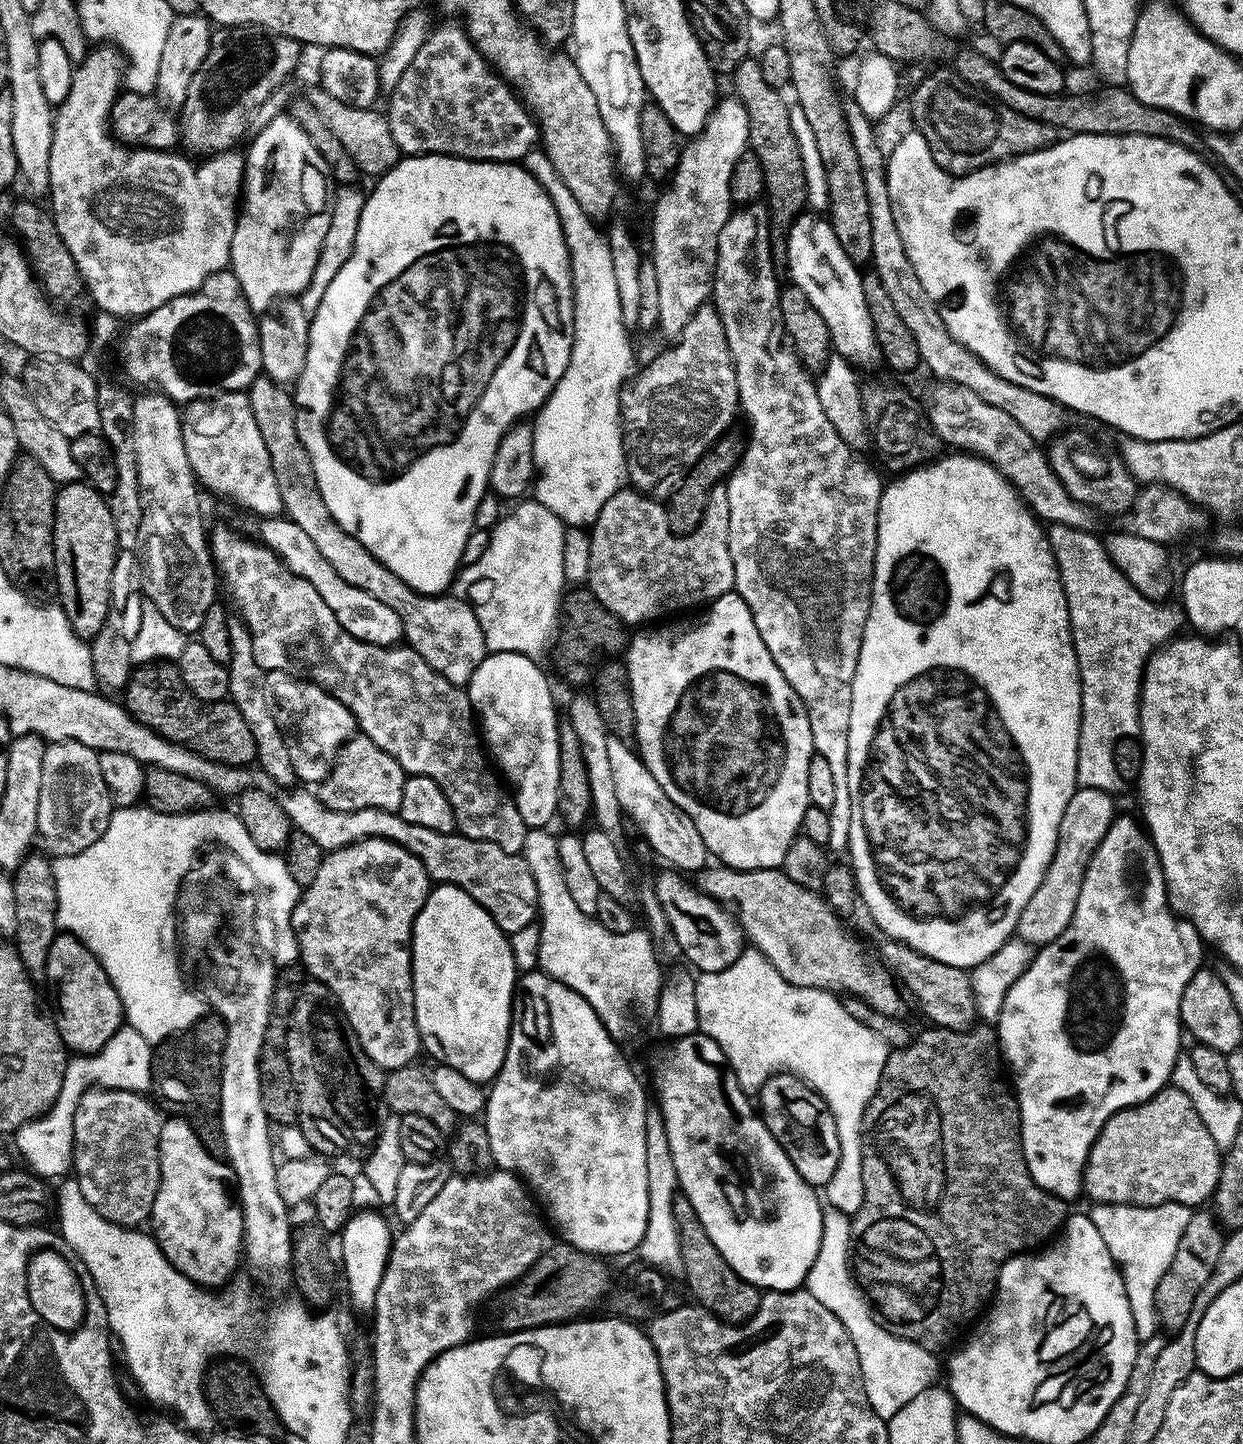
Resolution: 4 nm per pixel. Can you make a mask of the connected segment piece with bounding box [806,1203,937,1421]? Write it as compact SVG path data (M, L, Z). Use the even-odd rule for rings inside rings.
M825 1203L822 1207L822 1242L808 1271L806 1291L814 1294L814 1298L818 1298L818 1302L822 1302L822 1306L826 1306L826 1310L830 1310L830 1314L837 1316L842 1326L846 1326L850 1342L854 1342L854 1350L858 1350L866 1398L878 1418L888 1421L898 1414L898 1410L902 1410L902 1406L906 1406L906 1402L937 1383L936 1360L932 1357L935 1355L920 1344L890 1334L890 1330L875 1320L854 1281L851 1250L851 1219L842 1210Z

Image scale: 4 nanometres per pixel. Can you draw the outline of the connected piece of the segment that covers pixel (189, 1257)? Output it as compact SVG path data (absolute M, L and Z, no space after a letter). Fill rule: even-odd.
M165 1119L160 1126L160 1185L152 1207L150 1232L168 1261L183 1276L201 1288L216 1290L227 1285L237 1275L236 1267L242 1264L244 1222L243 1210L237 1197L236 1176L229 1163L204 1149L204 1144L187 1120L172 1119L176 1120Z

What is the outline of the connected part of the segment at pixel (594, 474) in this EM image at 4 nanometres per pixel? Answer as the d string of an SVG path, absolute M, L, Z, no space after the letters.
M544 151L527 152L522 167L536 177L550 202L554 202L568 257L572 259L570 362L548 401L534 416L534 499L546 506L546 510L558 514L565 525L584 528L595 524L598 514L602 514L602 506L626 484L628 463L624 461L622 386L633 371L632 340L628 337L630 330L622 322L614 258L610 258L607 235L599 232L597 221L578 206L574 194L570 194L566 182L558 178L558 170L554 170Z

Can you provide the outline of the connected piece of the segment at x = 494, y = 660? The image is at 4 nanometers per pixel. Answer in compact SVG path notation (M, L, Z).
M489 652L466 685L483 743L495 767L510 785L518 814L522 814L522 822L529 829L551 825L552 816L554 820L557 815L556 803L560 793L560 720L556 716L556 704L552 701L552 688L540 667L537 661L517 652Z

